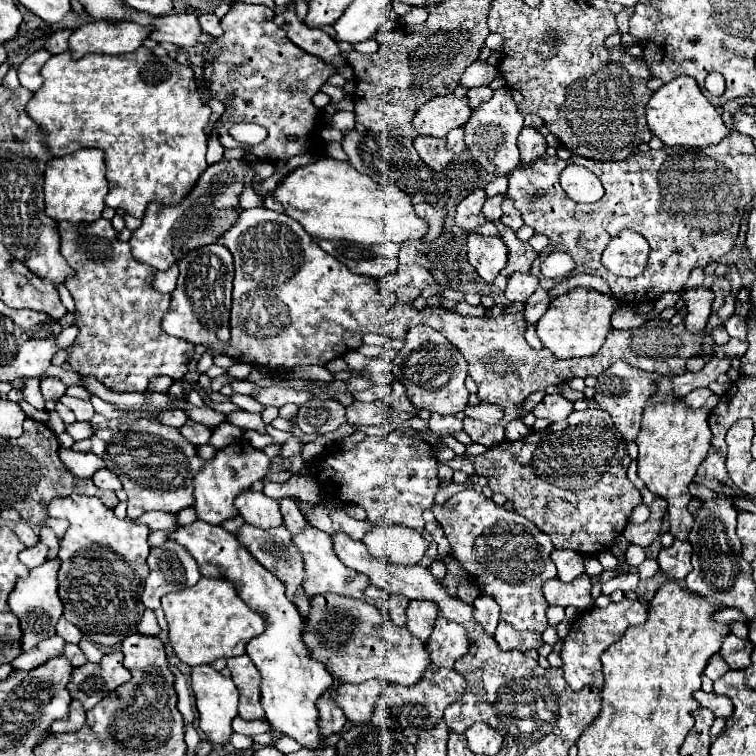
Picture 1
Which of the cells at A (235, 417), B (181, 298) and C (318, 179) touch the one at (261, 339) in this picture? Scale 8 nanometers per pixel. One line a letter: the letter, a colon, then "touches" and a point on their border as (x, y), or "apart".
A: apart
B: touches (231, 293)
C: touches (300, 225)

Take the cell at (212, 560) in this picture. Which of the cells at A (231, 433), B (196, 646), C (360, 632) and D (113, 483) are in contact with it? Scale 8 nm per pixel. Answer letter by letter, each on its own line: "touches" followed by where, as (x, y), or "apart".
A: apart
B: touches (244, 603)
C: touches (310, 651)
D: apart

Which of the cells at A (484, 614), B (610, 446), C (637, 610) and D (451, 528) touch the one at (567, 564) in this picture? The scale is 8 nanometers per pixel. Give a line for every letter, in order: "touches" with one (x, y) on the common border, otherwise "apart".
A: apart
B: touches (570, 549)
C: apart
D: touches (553, 562)

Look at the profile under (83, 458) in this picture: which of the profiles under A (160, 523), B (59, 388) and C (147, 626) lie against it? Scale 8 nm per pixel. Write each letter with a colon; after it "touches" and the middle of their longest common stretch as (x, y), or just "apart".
A: apart
B: apart
C: apart

